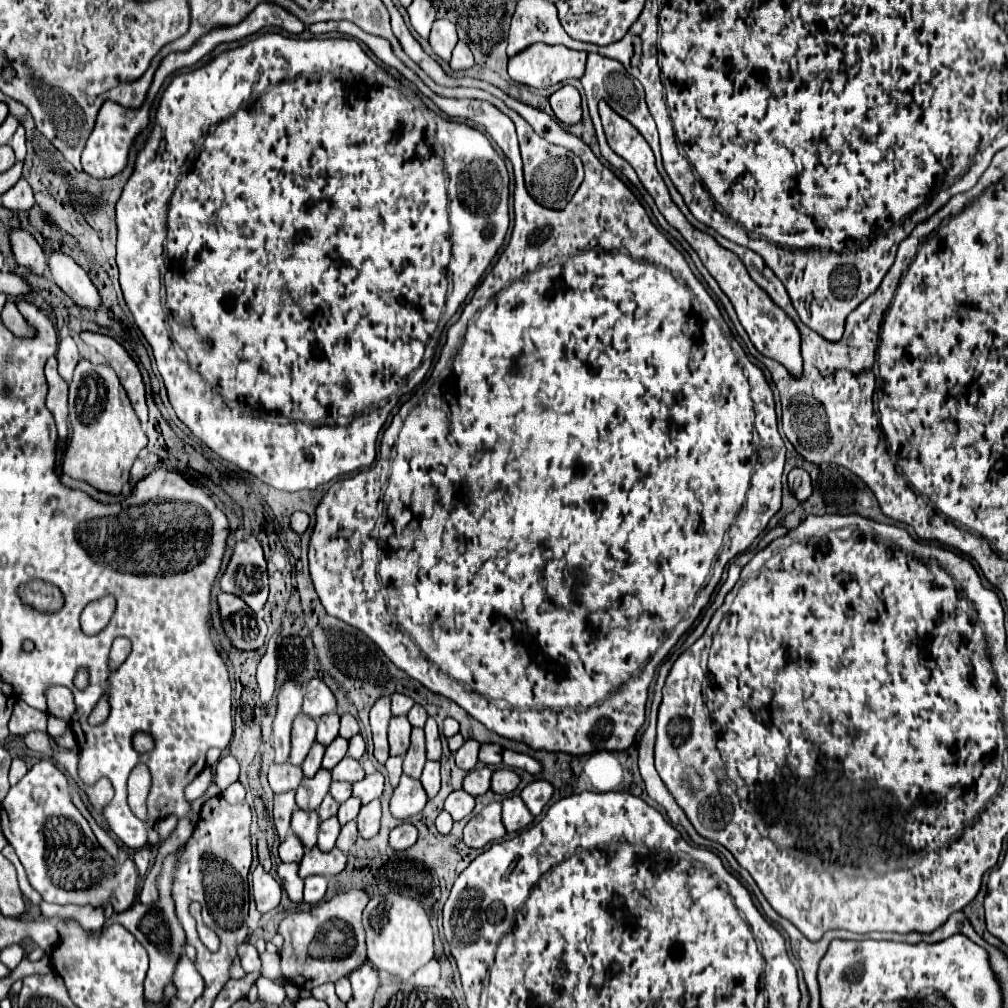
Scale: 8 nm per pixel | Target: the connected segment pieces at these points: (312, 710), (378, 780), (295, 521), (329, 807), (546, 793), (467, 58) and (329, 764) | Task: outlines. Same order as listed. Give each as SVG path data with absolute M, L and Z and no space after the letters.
M312 679L308 683L302 711L314 719L336 711L336 697L322 679Z
M380 771L366 775L362 781L354 783L354 797L360 797L362 803L370 803L372 799L380 797L384 791L384 775Z
M296 511L296 513L290 517L290 527L292 527L298 535L302 535L302 533L308 529L308 525L310 525L310 517L308 517L308 513L304 513L304 511Z
M326 795L324 801L322 801L322 805L320 805L320 809L318 809L320 819L324 821L324 819L332 817L332 815L336 815L336 811L338 811L338 801L332 795Z
M534 781L530 785L524 787L524 795L520 793L520 797L524 799L526 807L530 809L532 815L540 815L540 811L546 807L546 803L550 801L554 793L554 787L548 783L548 781Z
M458 41L454 51L452 51L452 59L450 59L450 67L452 69L468 69L474 65L474 57L472 51L468 49L468 45L464 41Z
M336 737L336 739L326 747L326 755L324 755L322 767L324 767L324 769L332 769L336 763L342 761L342 757L346 757L346 751L348 751L348 741L342 739L342 737Z

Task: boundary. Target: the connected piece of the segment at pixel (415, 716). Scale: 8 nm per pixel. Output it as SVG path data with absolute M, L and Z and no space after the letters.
M416 703L416 705L410 709L410 713L408 713L408 721L412 723L412 727L424 727L426 719L428 719L428 713L426 713L426 709L424 709L422 705L418 705L418 703Z

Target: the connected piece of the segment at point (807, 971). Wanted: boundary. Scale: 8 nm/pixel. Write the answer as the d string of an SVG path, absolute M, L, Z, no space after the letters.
M766 913L766 915L772 921L780 923L784 927L784 931L788 933L790 943L792 943L792 953L794 953L794 957L798 959L798 963L802 967L802 973L804 973L804 979L806 979L810 997L820 997L820 989L818 989L818 981L816 981L820 959L824 957L824 953L826 953L826 949L828 949L828 945L830 945L832 939L842 939L840 935L842 933L850 933L850 931L828 931L820 941L812 943L788 919L780 917L778 913Z

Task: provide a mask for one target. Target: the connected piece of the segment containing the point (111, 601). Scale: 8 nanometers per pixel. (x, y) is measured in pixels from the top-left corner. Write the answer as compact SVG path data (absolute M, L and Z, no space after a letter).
M102 597L98 601L88 603L80 616L82 631L88 635L100 633L106 627L106 623L112 619L114 611L116 611L116 599L114 597Z

